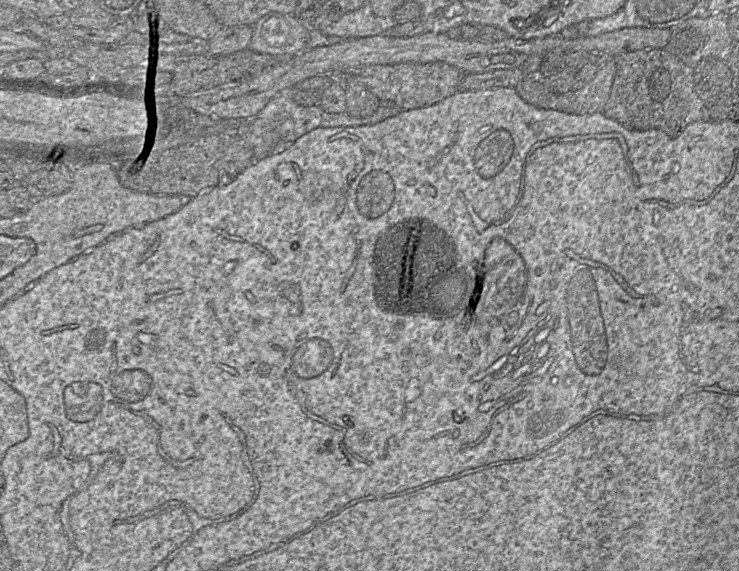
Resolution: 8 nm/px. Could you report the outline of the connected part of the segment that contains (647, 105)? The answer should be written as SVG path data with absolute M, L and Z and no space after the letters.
M641 49L612 56L616 65L610 95L602 113L628 129L658 129L671 137L702 119L703 100L694 89L693 68L666 49Z

